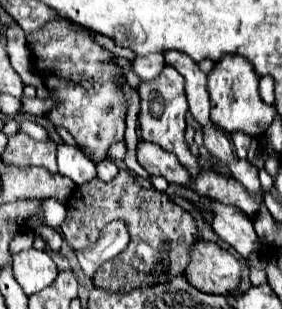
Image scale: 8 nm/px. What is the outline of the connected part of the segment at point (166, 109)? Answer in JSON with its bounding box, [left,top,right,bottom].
[138,68,202,178]

